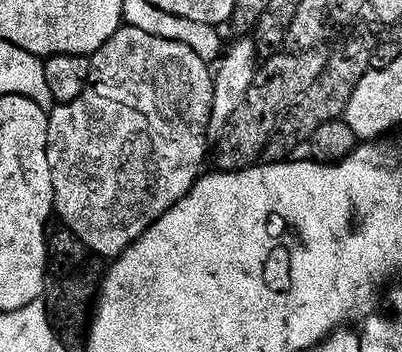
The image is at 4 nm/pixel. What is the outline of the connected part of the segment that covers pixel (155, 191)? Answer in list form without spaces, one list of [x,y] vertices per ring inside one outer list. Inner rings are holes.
[[[127,25],[120,26],[114,37],[91,56],[91,61],[90,81],[84,92],[74,101],[51,108],[48,160],[59,222],[73,231],[91,254],[93,251],[112,261],[158,222],[200,178],[200,166],[210,155],[208,126],[214,105],[214,71],[194,49]]]

